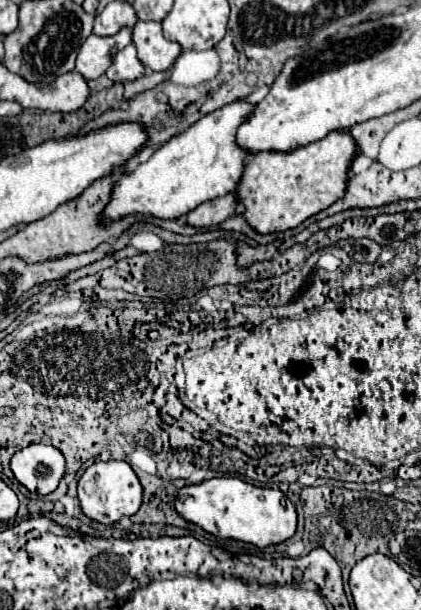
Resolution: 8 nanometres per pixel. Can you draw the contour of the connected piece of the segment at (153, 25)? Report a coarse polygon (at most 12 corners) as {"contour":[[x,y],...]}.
{"contour":[[136,22],[138,60],[168,70],[182,52],[162,36],[160,22]]}

